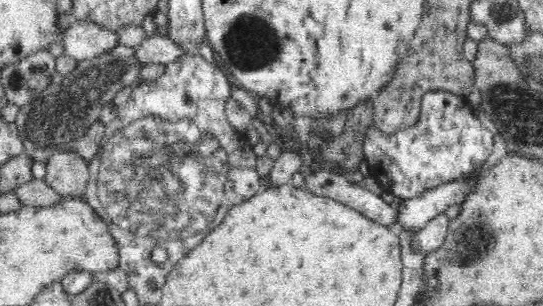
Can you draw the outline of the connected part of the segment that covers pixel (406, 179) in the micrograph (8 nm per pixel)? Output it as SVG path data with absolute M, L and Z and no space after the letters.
M429 89L423 94L417 125L399 130L395 134L387 134L374 127L372 123L363 139L363 153L364 159L369 164L370 176L377 180L383 191L390 192L397 198L409 200L475 172L491 155L493 137L495 134L481 124L466 97L445 89Z

